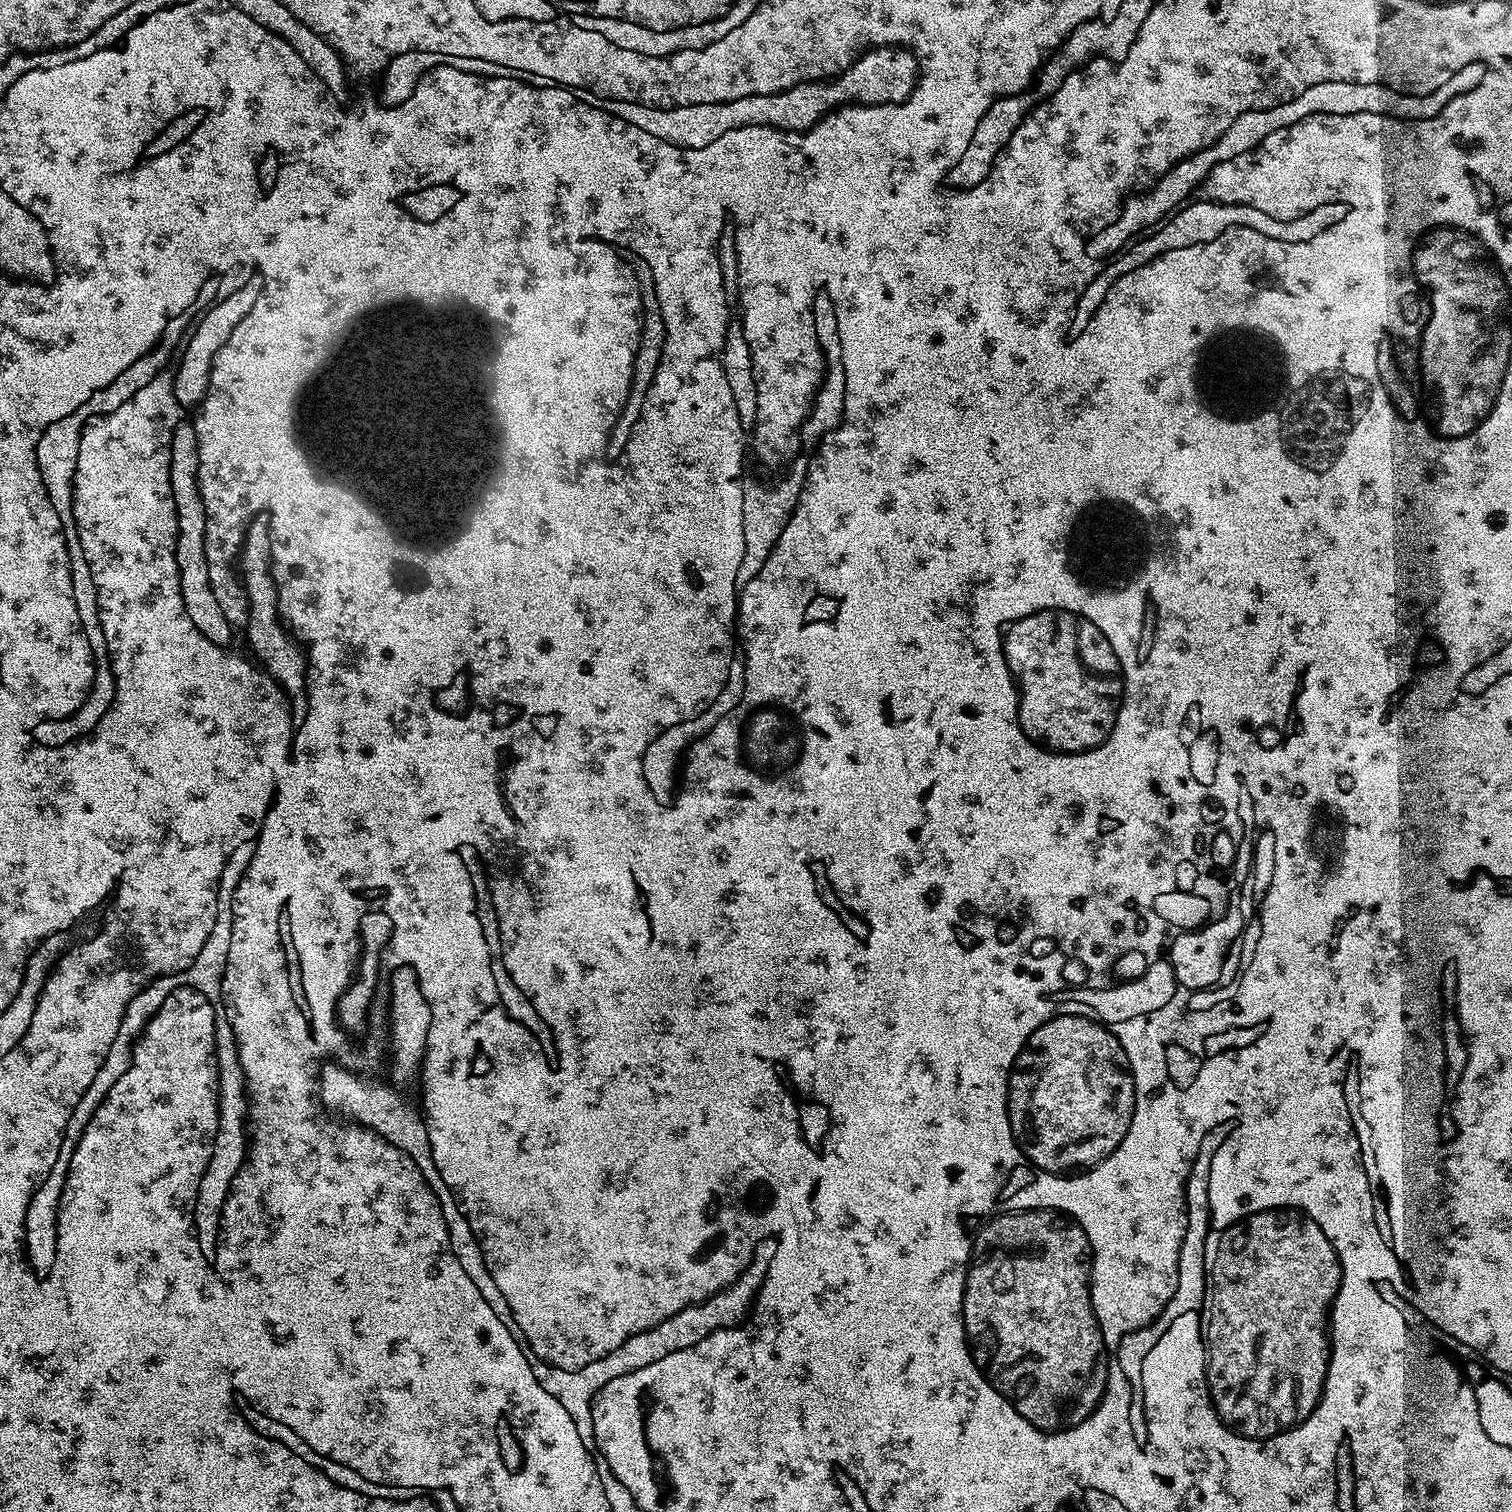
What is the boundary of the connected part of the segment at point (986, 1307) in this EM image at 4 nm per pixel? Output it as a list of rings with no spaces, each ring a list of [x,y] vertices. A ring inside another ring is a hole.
[[[1013,1214],[998,1218],[986,1230],[988,1232],[984,1232],[978,1242],[978,1262],[966,1273],[966,1286],[962,1294],[960,1332],[966,1334],[966,1346],[976,1356],[976,1366],[986,1378],[986,1382],[990,1382],[990,1386],[994,1386],[994,1390],[998,1390],[998,1395],[1002,1397],[1004,1404],[1008,1404],[1008,1408],[1012,1408],[1012,1412],[1016,1412],[1016,1416],[1020,1416],[1020,1420],[1024,1420],[1024,1424],[1028,1424],[1028,1428],[1032,1428],[1040,1436],[1064,1436],[1064,1432],[1076,1432],[1076,1428],[1080,1428],[1080,1424],[1092,1424],[1092,1416],[1096,1416],[1096,1412],[1100,1412],[1100,1408],[1104,1408],[1104,1400],[1108,1400],[1108,1388],[1112,1388],[1112,1348],[1108,1348],[1108,1336],[1104,1336],[1104,1324],[1100,1324],[1100,1312],[1096,1312],[1096,1244],[1092,1244],[1092,1236],[1086,1236],[1086,1227],[1082,1222],[1078,1222],[1073,1216],[1063,1214]],[[1086,1272],[1088,1272],[1088,1300],[1086,1300],[1086,1290],[1084,1290]]]

